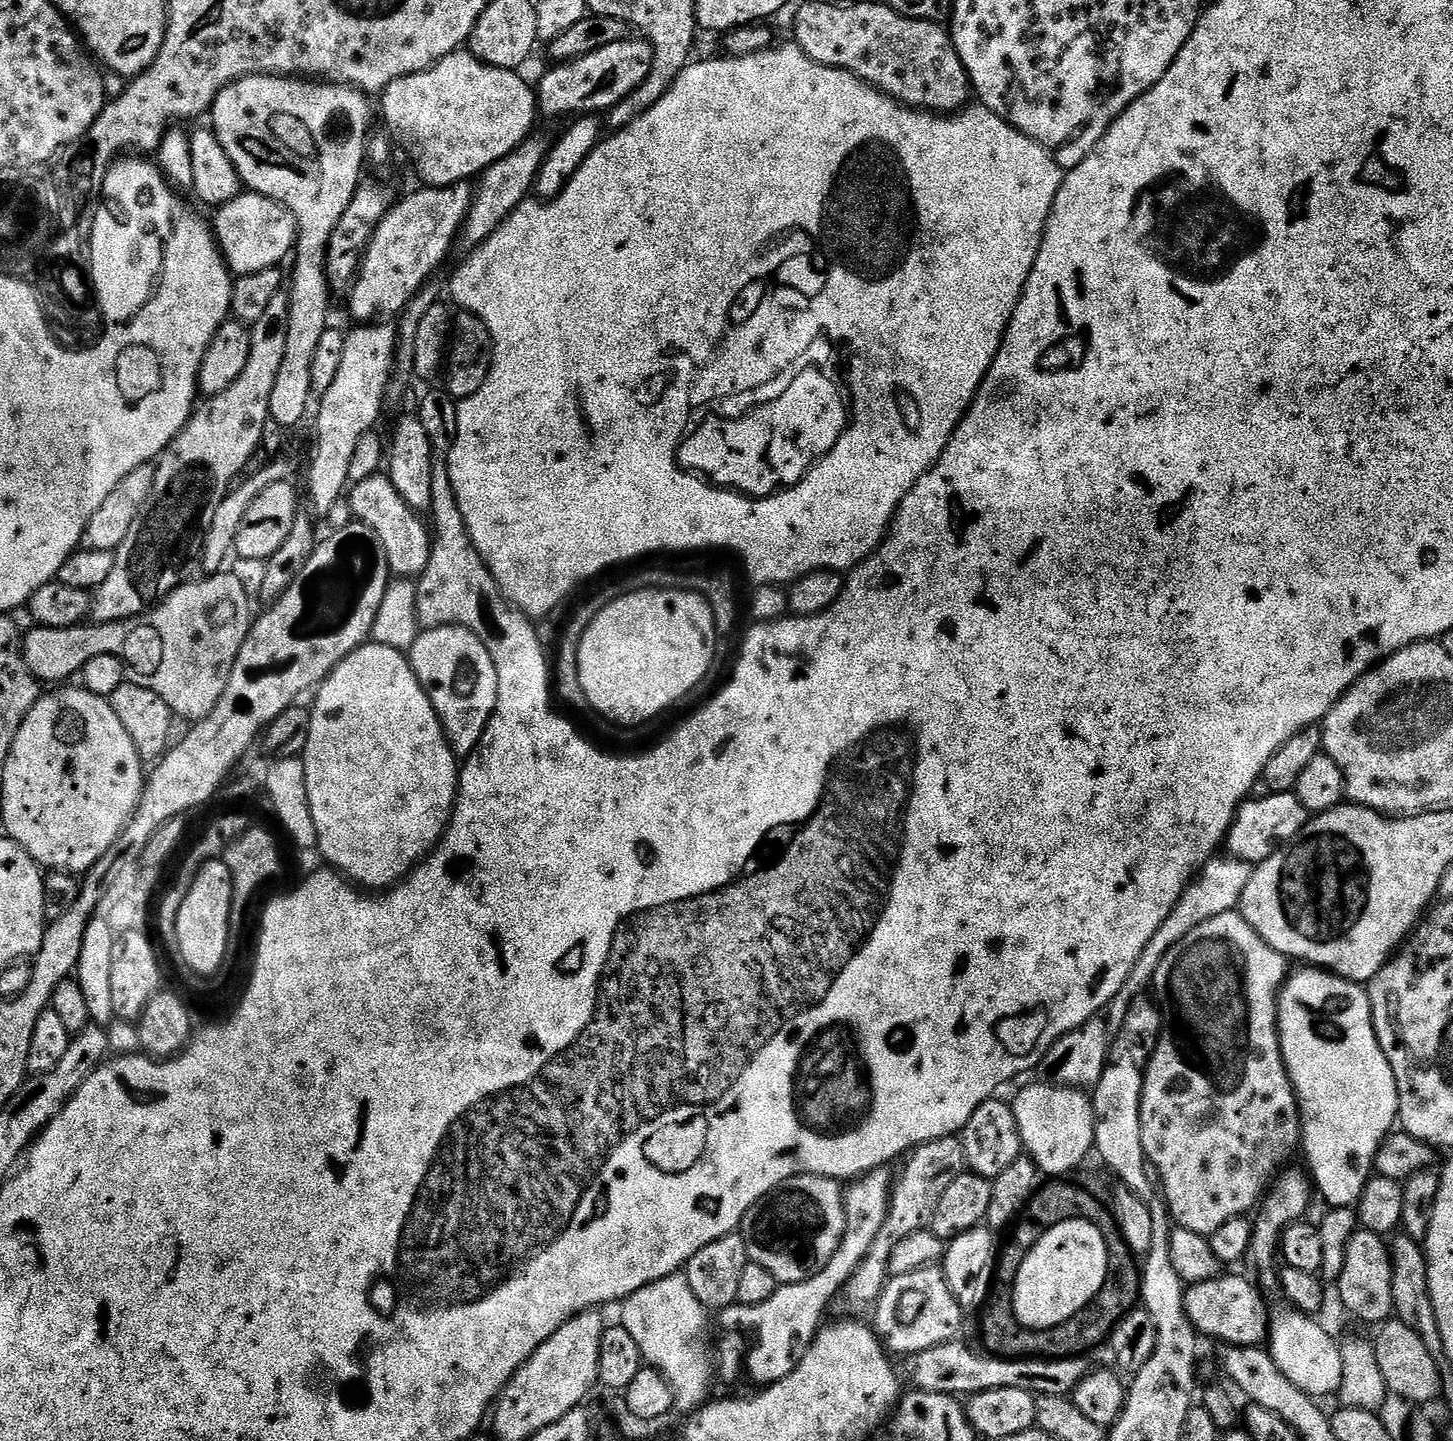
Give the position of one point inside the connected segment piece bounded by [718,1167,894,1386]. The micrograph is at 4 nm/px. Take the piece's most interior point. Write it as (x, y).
(779, 1331)

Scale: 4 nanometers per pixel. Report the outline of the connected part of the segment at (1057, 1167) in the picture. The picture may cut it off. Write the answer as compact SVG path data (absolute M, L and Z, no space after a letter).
M1035 1082L1024 1088L1011 1101L1014 1118L1018 1122L1018 1134L1023 1151L1032 1157L1048 1178L1064 1178L1093 1151L1094 1122L1092 1097L1079 1088L1053 1088L1050 1084Z

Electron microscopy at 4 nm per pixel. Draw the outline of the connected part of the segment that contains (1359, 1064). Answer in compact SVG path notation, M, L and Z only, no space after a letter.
M1304 966L1301 969L1301 972L1293 971L1285 980L1283 988L1280 989L1276 1001L1276 1026L1280 1030L1280 1049L1284 1055L1284 1064L1288 1067L1288 1076L1292 1079L1292 1088L1296 1092L1296 1102L1300 1105L1302 1156L1304 1152L1305 1158L1308 1159L1306 1168L1319 1199L1327 1203L1329 1208L1351 1208L1359 1205L1362 1190L1373 1175L1376 1155L1382 1142L1397 1127L1400 1115L1398 1086L1394 1082L1394 1070L1390 1070L1390 1062L1376 1037L1372 1021L1372 1003L1368 997L1367 987L1363 984L1356 984L1353 980L1343 980L1341 976L1333 976L1331 972L1315 966Z

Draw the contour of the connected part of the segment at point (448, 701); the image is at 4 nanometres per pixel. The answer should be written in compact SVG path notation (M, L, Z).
M445 623L443 628L430 628L417 635L410 649L410 659L418 682L426 690L426 694L438 714L448 745L457 757L471 756L490 722L490 718L494 714L494 706L498 702L498 674L494 670L494 658L490 658L490 650L486 650L486 646L470 630Z

